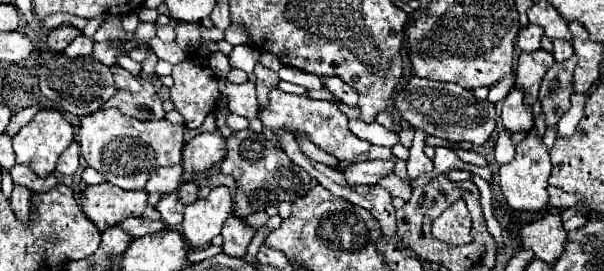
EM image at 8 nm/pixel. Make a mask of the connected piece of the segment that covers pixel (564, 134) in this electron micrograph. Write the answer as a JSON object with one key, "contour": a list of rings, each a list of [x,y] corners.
{"contour":[[[572,94],[572,108],[570,112],[566,112],[566,116],[562,116],[562,120],[558,122],[558,130],[556,136],[558,138],[568,138],[574,134],[582,114],[584,114],[584,102],[586,102],[588,94]]]}

